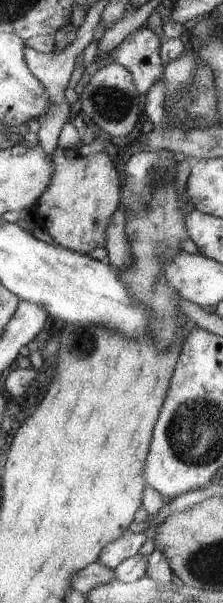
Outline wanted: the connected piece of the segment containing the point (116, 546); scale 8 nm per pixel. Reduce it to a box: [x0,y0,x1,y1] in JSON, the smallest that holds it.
[97,530,148,569]

